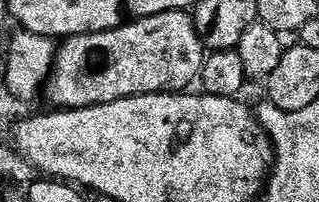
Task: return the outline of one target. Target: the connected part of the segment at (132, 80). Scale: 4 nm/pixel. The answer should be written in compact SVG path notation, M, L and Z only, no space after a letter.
M150 16L122 24L117 30L101 34L83 34L69 38L57 49L56 60L47 76L46 94L56 108L84 110L107 102L117 102L135 94L163 94L184 92L197 81L206 51L196 34L196 23L188 16Z

